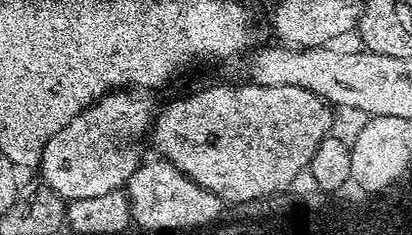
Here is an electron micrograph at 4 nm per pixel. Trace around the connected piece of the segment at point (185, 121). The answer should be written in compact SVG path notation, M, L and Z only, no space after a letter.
M246 81L247 83L219 83L216 87L207 87L204 91L195 91L192 95L187 95L184 99L175 99L172 103L167 103L158 108L157 114L153 120L153 126L149 132L150 142L155 142L155 147L160 156L169 160L177 169L181 169L181 173L185 173L197 185L201 185L205 189L213 189L218 196L227 195L227 198L246 199L255 195L265 197L267 193L274 195L286 192L287 186L298 177L299 174L306 172L311 166L311 155L317 149L317 145L321 145L321 141L326 139L331 127L331 111L324 100L314 95L309 89L301 89L293 85L261 85L254 81Z

